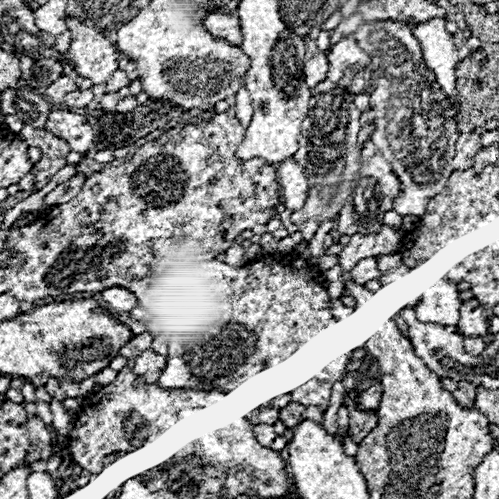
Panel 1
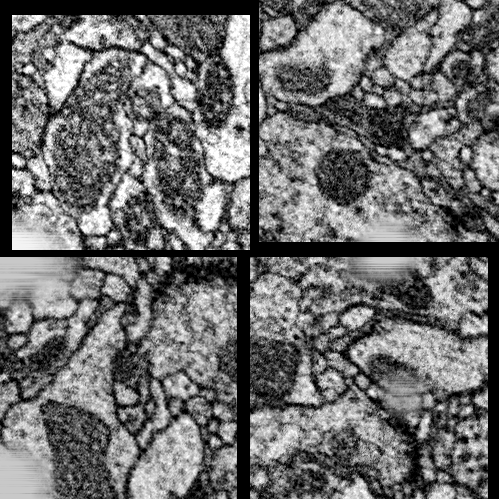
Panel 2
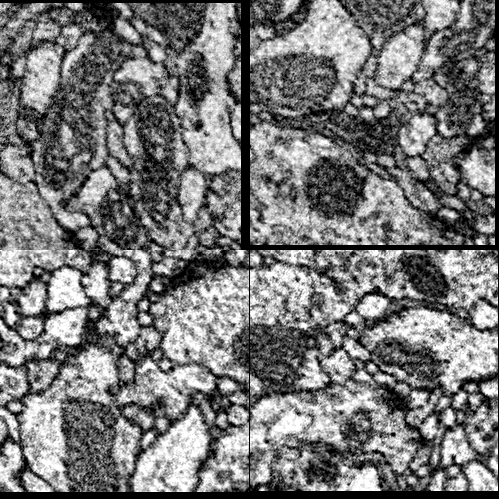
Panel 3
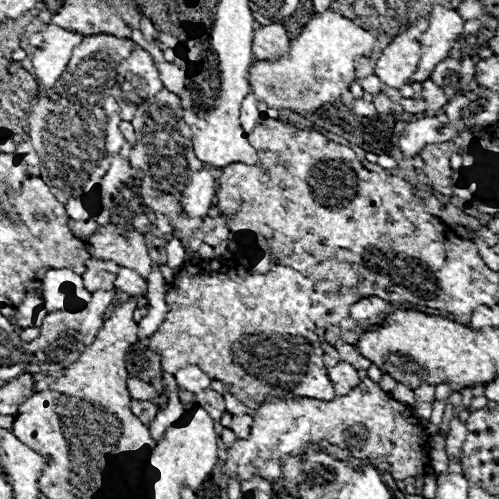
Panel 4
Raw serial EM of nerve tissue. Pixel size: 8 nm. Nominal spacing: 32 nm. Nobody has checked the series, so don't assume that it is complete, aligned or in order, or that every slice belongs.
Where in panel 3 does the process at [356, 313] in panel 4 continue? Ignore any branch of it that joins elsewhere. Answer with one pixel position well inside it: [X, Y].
[373, 306]

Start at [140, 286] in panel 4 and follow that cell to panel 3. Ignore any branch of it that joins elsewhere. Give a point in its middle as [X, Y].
[123, 271]

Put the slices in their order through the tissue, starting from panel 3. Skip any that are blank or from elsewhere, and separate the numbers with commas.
3, 1, 2, 4

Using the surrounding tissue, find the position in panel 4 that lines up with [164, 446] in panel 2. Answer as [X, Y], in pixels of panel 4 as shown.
[177, 439]

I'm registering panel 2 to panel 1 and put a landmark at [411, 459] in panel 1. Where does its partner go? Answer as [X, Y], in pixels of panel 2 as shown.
[82, 453]

